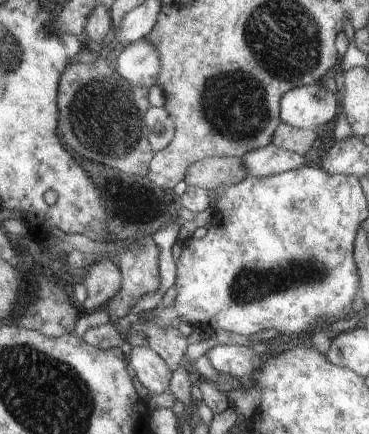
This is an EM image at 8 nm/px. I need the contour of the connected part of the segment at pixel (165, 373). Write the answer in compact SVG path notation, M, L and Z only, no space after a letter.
M133 346L127 357L130 359L130 370L134 371L140 384L149 390L150 395L169 391L172 371L159 354L150 347Z

